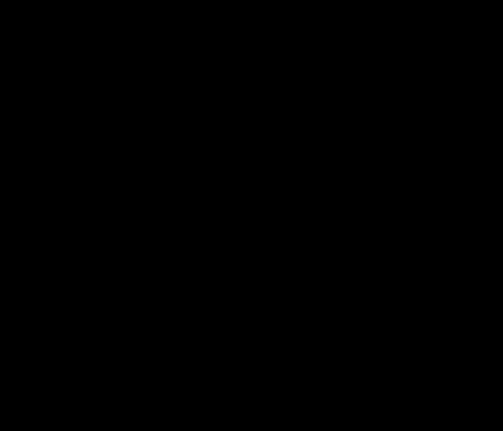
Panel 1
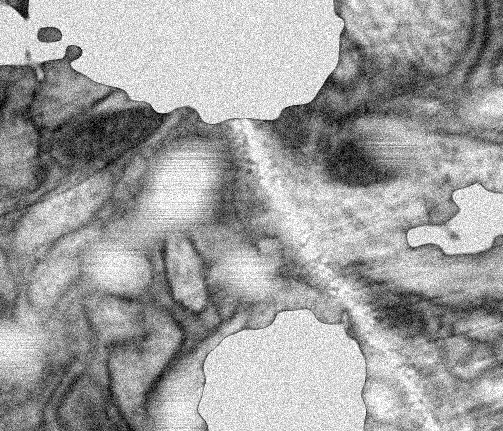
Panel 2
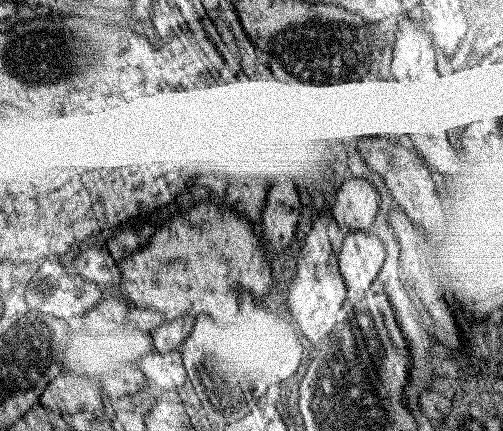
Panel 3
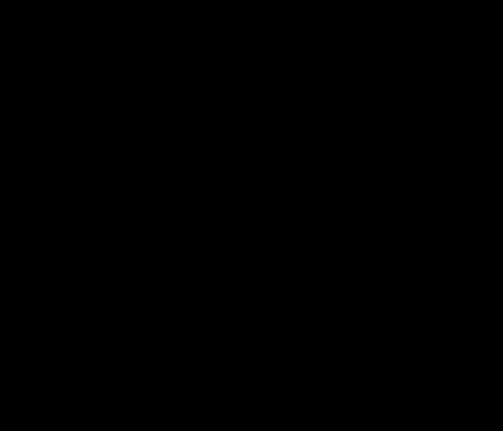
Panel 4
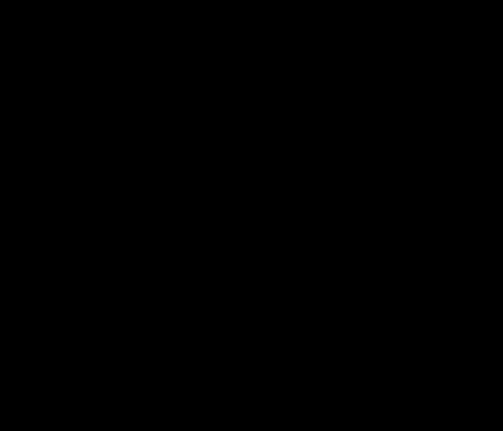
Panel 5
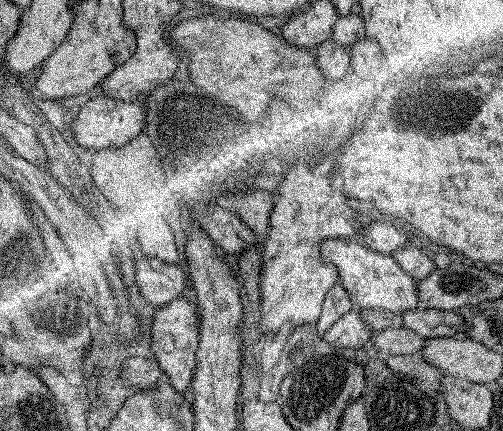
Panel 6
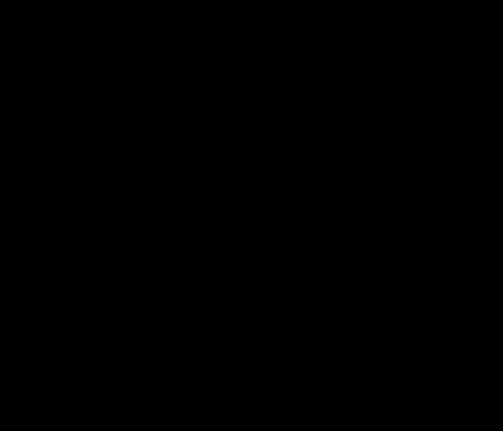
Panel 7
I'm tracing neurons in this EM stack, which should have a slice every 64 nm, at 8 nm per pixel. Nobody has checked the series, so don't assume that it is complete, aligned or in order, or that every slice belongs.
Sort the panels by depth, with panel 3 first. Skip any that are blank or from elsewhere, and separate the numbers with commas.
3, 2, 6

